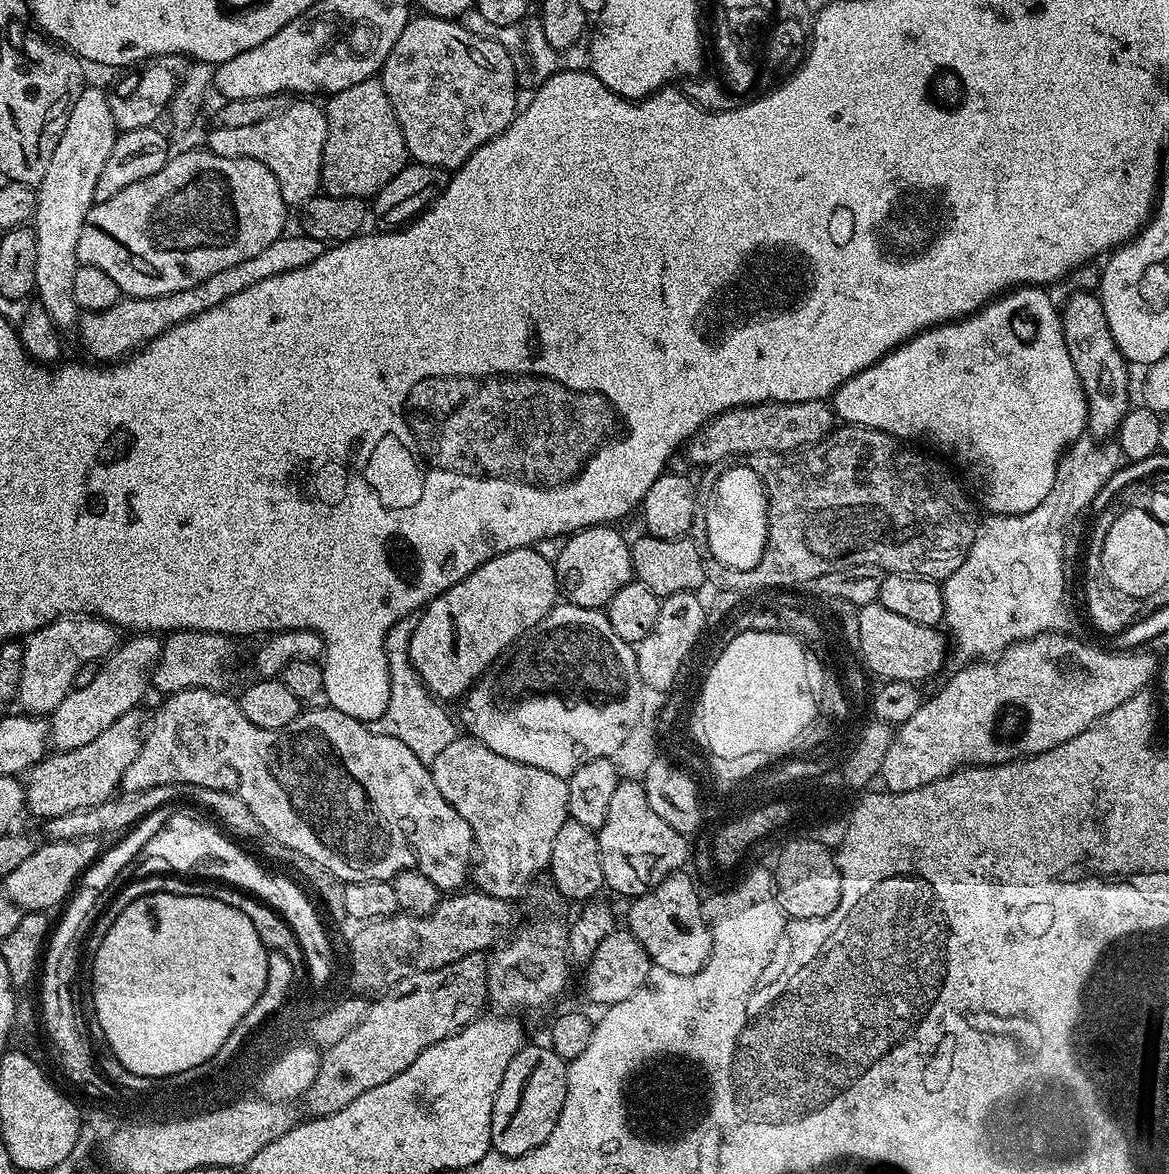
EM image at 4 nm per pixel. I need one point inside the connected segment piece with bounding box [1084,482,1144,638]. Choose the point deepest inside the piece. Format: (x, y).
(1111, 611)

